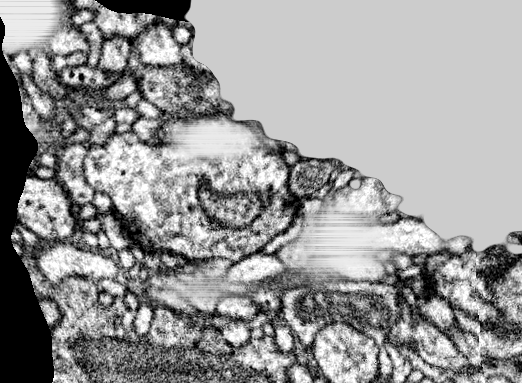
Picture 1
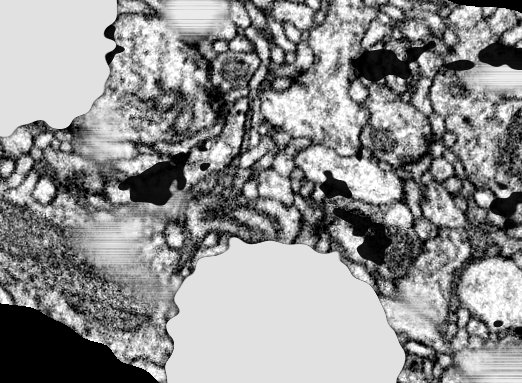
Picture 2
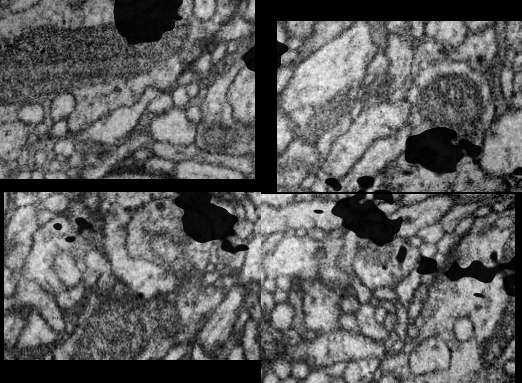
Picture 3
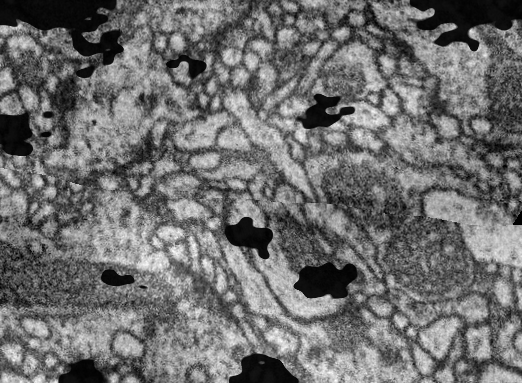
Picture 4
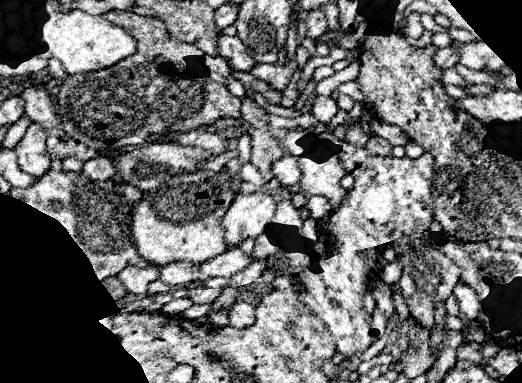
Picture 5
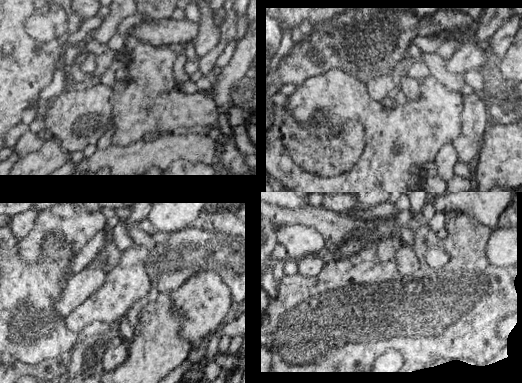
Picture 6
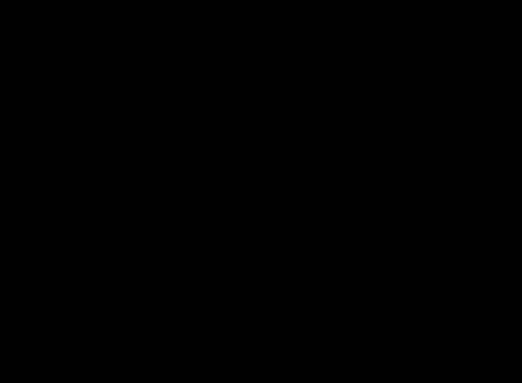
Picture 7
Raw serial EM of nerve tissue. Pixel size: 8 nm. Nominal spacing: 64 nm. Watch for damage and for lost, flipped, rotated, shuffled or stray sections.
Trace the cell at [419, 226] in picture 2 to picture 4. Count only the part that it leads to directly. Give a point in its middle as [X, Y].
[363, 139]

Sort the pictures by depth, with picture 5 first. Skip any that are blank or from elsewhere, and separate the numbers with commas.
5, 4, 3, 6, 1, 2

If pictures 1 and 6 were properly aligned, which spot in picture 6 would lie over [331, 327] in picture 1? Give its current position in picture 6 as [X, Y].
[210, 279]

